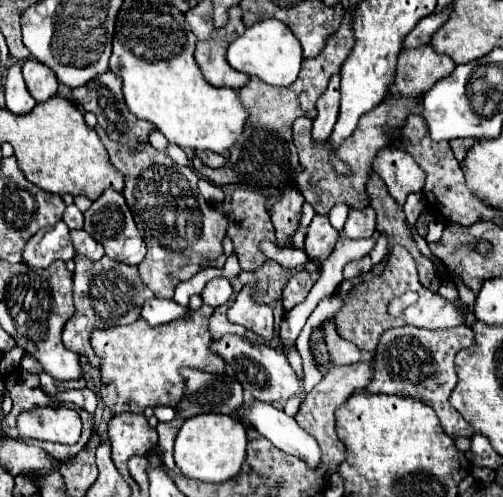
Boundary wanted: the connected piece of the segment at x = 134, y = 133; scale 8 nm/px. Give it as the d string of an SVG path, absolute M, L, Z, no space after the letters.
M106 71L102 75L98 75L96 79L92 79L88 85L78 87L72 91L74 93L74 101L84 109L84 111L92 111L98 117L98 125L110 135L110 139L114 139L116 143L124 143L130 147L130 151L136 151L136 145L146 145L150 133L156 129L150 121L138 119L134 117L126 103L124 103L124 95L122 95L122 81L118 75L114 75L112 71Z

